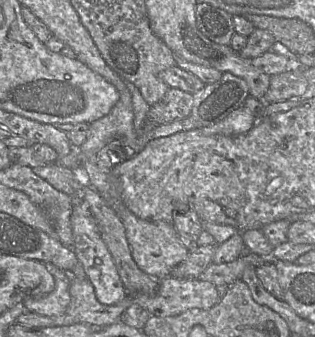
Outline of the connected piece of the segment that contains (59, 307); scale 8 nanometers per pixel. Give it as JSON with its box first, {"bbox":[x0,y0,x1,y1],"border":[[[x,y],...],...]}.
{"bbox":[23,267,71,316],"border":[[[51,267],[55,279],[55,288],[47,295],[38,298],[27,298],[23,301],[29,312],[35,312],[44,316],[62,315],[70,303],[71,274],[57,267]]]}

